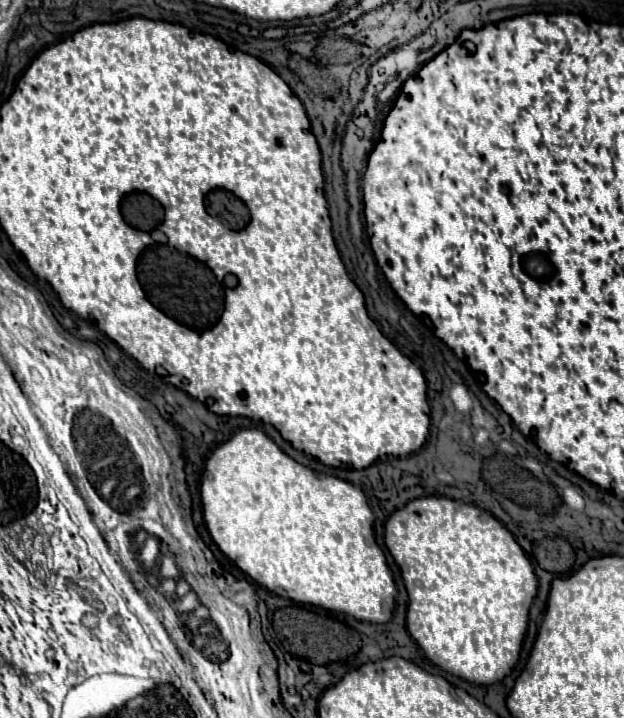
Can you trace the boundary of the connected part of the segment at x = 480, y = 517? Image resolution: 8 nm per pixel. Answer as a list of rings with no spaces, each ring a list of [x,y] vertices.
[[[428,496],[428,498],[416,498],[412,502],[408,502],[402,510],[396,510],[388,520],[386,520],[386,528],[384,528],[384,542],[386,548],[390,550],[390,554],[394,556],[396,564],[402,570],[402,578],[408,590],[408,616],[406,616],[406,626],[410,636],[418,642],[418,646],[426,652],[426,656],[440,666],[442,670],[468,680],[472,684],[496,684],[502,682],[504,676],[518,664],[520,658],[520,648],[522,648],[522,640],[528,628],[528,612],[532,606],[532,600],[538,594],[538,580],[534,574],[534,568],[528,560],[528,556],[524,554],[524,550],[518,546],[518,542],[514,540],[514,536],[502,526],[502,522],[498,522],[490,512],[484,512],[472,504],[464,504],[464,502],[456,502],[452,498],[440,498],[440,496]]]

